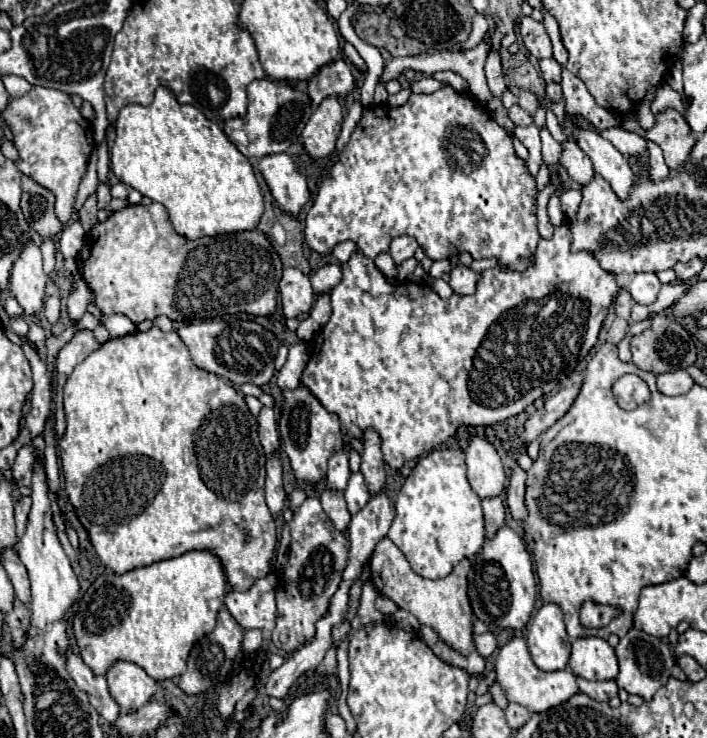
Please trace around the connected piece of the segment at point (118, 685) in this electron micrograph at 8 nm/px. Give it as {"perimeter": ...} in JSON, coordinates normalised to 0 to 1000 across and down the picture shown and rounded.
{"perimeter":[[[181,896],[158,898],[158,904],[150,909],[150,923],[173,966],[198,961],[218,944],[223,934],[223,925],[209,917],[201,904]]]}

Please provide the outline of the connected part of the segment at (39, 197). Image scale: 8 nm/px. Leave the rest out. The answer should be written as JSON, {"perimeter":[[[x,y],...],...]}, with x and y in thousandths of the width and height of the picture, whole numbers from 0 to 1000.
{"perimeter":[[[31,240],[31,267],[42,275],[45,308],[57,321],[74,321],[88,313],[88,302],[76,289],[76,264],[42,240]]]}

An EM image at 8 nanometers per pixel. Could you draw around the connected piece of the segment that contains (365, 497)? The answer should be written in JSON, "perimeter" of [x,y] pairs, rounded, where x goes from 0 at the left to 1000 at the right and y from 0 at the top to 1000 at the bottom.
{"perimeter":[[[498,641],[492,649],[492,660],[487,663],[487,673],[492,682],[492,692],[498,698],[504,698],[506,692],[515,690],[515,684],[523,679],[523,665],[518,660],[518,652],[512,646],[512,641]]]}

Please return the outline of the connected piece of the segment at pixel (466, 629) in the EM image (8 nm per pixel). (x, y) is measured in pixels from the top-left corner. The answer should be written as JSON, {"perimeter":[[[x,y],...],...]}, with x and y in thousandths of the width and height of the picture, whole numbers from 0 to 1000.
{"perimeter":[[[543,728],[529,741],[529,749],[523,755],[523,779],[526,779],[523,787],[532,795],[532,801],[537,806],[546,806],[549,812],[554,812],[566,825],[580,828],[594,841],[594,847],[611,850],[634,874],[651,879],[653,885],[670,882],[668,822],[665,822],[662,806],[659,806],[662,771],[665,771],[665,760],[656,757],[642,768],[642,774],[631,785],[617,785],[617,787],[600,785],[580,771],[571,749],[549,728]]]}

